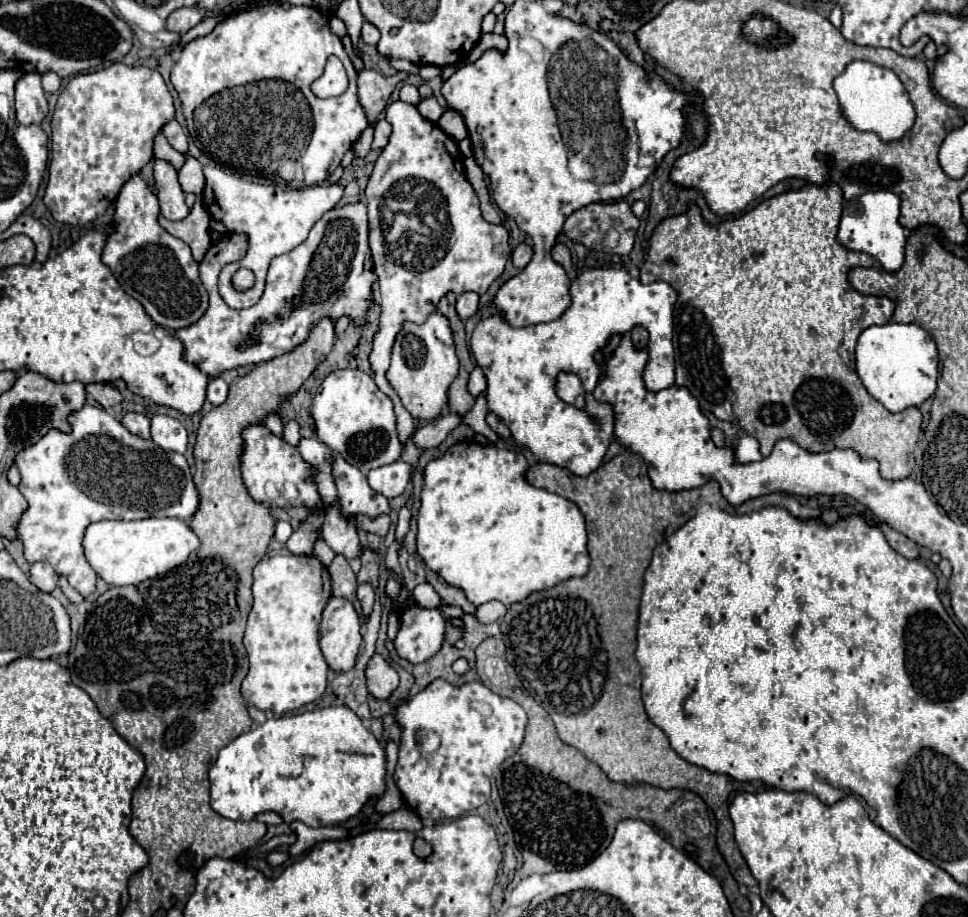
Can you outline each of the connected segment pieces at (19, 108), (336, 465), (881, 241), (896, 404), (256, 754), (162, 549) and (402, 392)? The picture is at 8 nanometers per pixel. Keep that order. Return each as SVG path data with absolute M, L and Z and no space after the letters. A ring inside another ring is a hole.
M24 74L16 84L16 118L20 124L42 124L48 116L48 100L44 96L40 74Z
M338 452L332 458L332 474L338 490L338 506L342 516L352 518L364 514L376 518L380 514L390 514L390 500L368 486L366 476L348 464Z
M866 192L860 198L844 202L842 220L836 240L854 252L866 252L874 256L886 272L898 272L904 262L904 228L898 224L900 198L894 192Z
M888 322L866 328L856 344L856 372L886 410L902 412L908 406L920 406L934 396L938 378L938 350L932 336L918 324Z
M330 706L330 708L316 708L312 712L304 712L304 714L294 714L294 716L280 716L280 718L272 718L272 720L266 720L264 724L256 726L254 730L238 736L236 740L232 740L228 746L224 746L218 754L218 760L214 762L214 766L210 768L210 792L212 792L212 800L210 800L210 806L222 814L224 818L230 818L230 820L252 820L256 814L260 812L276 812L282 816L282 820L286 824L294 822L294 820L300 820L304 822L306 826L332 826L332 824L340 824L340 822L346 822L350 818L354 818L362 806L372 798L372 796L382 796L386 792L386 782L384 782L384 776L386 776L386 754L384 754L384 748L378 744L378 740L374 738L374 734L370 730L366 730L362 726L362 720L348 708L348 706Z
M146 518L132 522L100 520L86 528L82 546L88 564L104 582L110 586L128 586L174 570L200 546L200 540L190 526L178 518Z
M434 312L424 324L406 322L400 334L396 336L392 362L386 372L390 386L400 396L404 408L418 420L438 418L448 400L448 388L458 376L458 356L454 352L454 340L448 320ZM406 348L406 356L404 356Z

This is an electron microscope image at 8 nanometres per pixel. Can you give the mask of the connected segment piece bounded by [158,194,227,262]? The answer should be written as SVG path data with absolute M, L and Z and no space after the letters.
M186 194L186 204L191 209L192 212L184 218L184 220L180 220L180 222L170 222L170 220L166 220L166 218L158 218L158 222L160 222L160 226L162 228L166 228L172 236L176 236L176 238L180 238L182 242L186 242L190 248L192 248L192 254L194 254L194 260L196 262L200 262L202 258L204 258L204 254L206 254L206 250L210 248L210 232L208 232L208 228L212 230L216 230L216 232L220 232L220 234L225 234L227 232L225 226L218 221L212 220L210 221L210 216L208 216L208 212L204 210L204 206L202 206L202 202L197 200L197 195L195 194Z

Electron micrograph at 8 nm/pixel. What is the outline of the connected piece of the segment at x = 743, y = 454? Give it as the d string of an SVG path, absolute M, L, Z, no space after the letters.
M740 432L738 444L736 444L736 460L742 462L742 464L762 460L762 454L758 450L758 440L748 436L748 434L744 434L744 432Z

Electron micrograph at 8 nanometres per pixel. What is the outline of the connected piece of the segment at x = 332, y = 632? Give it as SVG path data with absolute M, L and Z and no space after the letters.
M332 596L320 622L320 650L326 664L334 672L348 672L354 668L360 644L362 636L358 612L346 598Z

